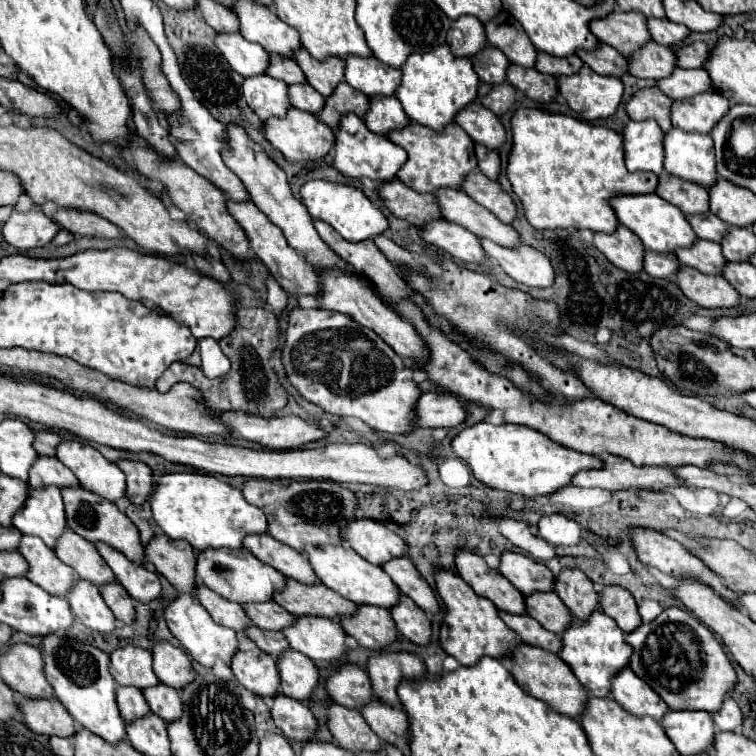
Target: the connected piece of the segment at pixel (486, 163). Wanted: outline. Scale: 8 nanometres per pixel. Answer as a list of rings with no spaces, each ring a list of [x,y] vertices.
[[[475,144],[475,156],[477,156],[479,170],[481,170],[487,178],[497,180],[499,170],[501,170],[501,160],[499,160],[499,154],[497,154],[495,150],[485,148],[483,144]]]

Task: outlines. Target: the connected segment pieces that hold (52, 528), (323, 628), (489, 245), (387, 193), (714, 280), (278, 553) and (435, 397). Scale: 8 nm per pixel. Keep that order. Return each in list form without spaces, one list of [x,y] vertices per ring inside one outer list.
[[[31,488],[23,508],[15,512],[13,526],[21,534],[39,536],[49,548],[55,546],[57,538],[65,532],[65,508],[59,488]]]
[[[323,616],[295,618],[295,624],[281,632],[293,650],[309,656],[313,662],[339,662],[347,650],[341,624],[323,620]]]
[[[479,238],[479,242],[483,244],[483,250],[487,252],[487,256],[495,260],[513,280],[525,286],[537,286],[537,288],[547,288],[553,284],[555,272],[551,268],[551,262],[539,250],[527,244],[507,248],[507,246],[493,244],[491,240],[485,240],[485,238]]]
[[[389,180],[377,188],[385,206],[397,216],[413,226],[421,226],[433,218],[441,218],[439,206],[431,194],[419,194],[413,188],[407,188],[401,180]]]
[[[683,266],[675,274],[675,280],[681,292],[703,308],[733,308],[739,302],[739,294],[723,276],[707,276]]]
[[[269,534],[245,536],[243,546],[251,550],[251,554],[255,554],[261,562],[273,566],[283,576],[303,584],[319,584],[319,578],[307,564],[305,556],[301,552],[295,552],[293,548],[287,548],[287,544],[279,544]]]
[[[431,390],[419,398],[417,404],[417,426],[425,428],[453,428],[465,422],[467,408],[459,396],[451,392]]]

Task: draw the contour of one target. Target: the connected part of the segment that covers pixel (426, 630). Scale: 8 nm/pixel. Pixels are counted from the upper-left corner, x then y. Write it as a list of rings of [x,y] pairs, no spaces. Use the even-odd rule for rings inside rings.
[[[401,594],[399,602],[389,608],[389,614],[397,630],[413,644],[427,644],[431,640],[431,622],[411,598]]]

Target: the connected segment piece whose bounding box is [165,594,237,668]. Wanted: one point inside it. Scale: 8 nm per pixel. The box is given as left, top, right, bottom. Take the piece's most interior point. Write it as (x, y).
(189, 622)

